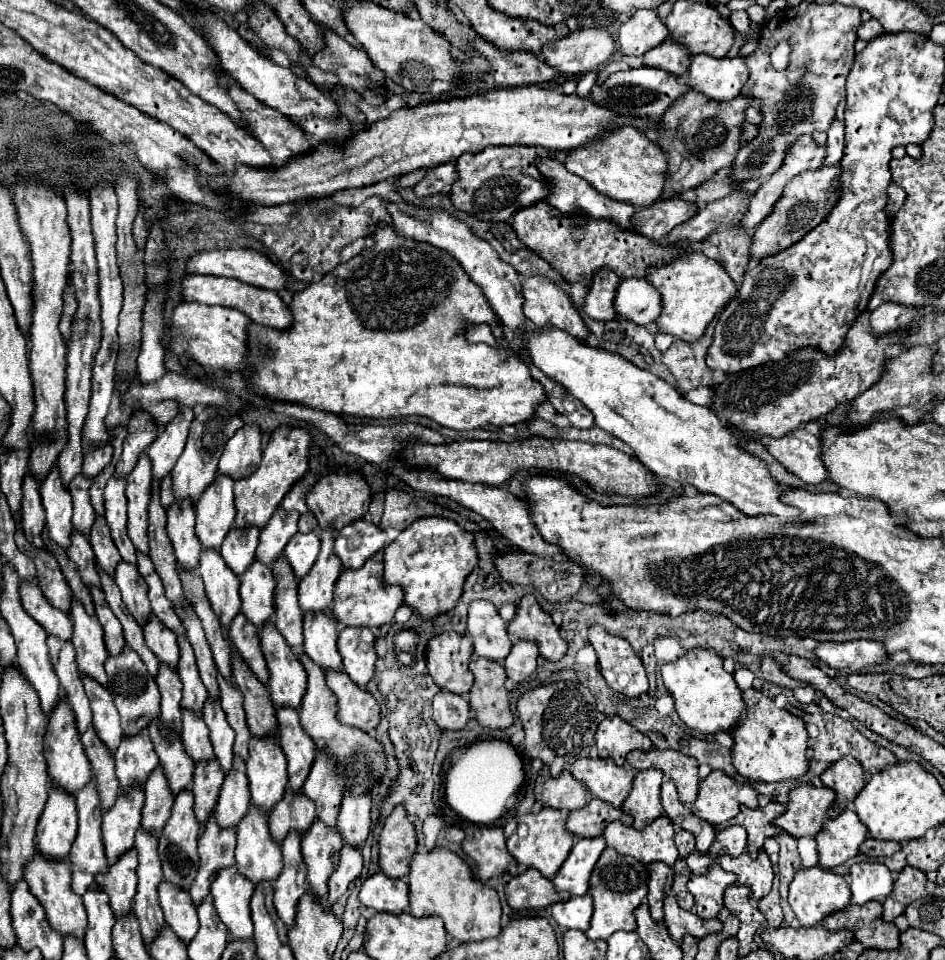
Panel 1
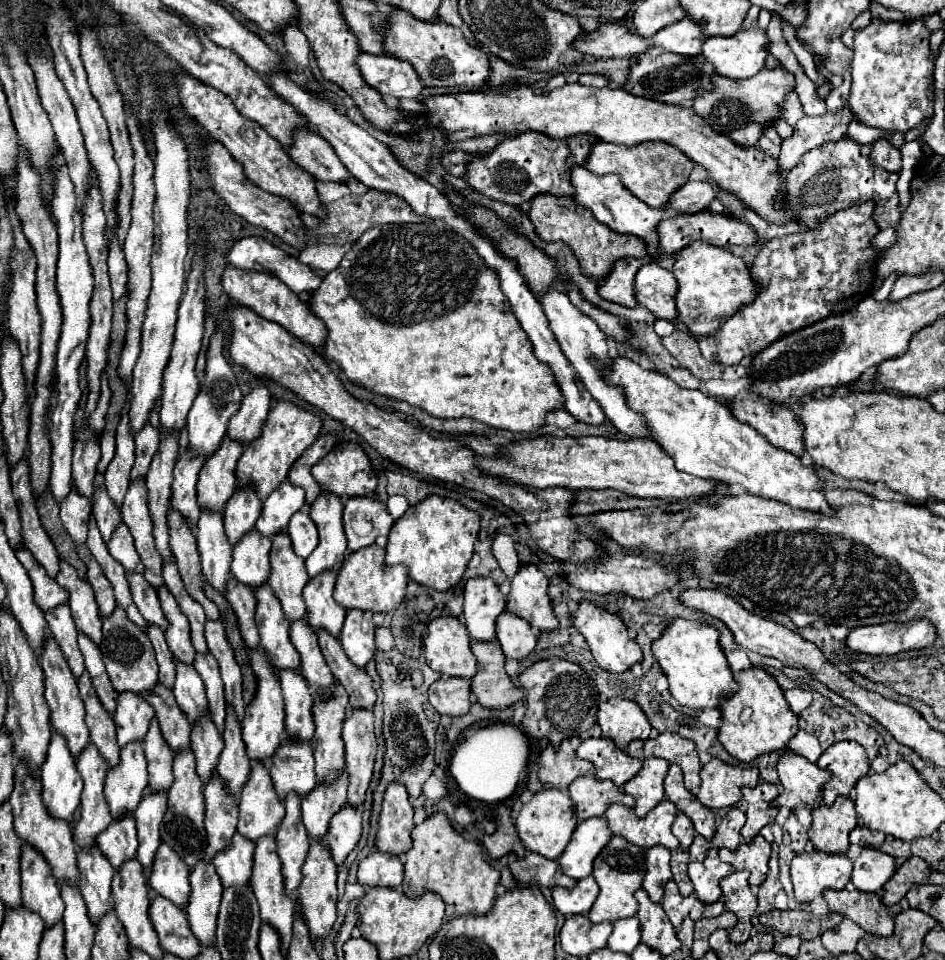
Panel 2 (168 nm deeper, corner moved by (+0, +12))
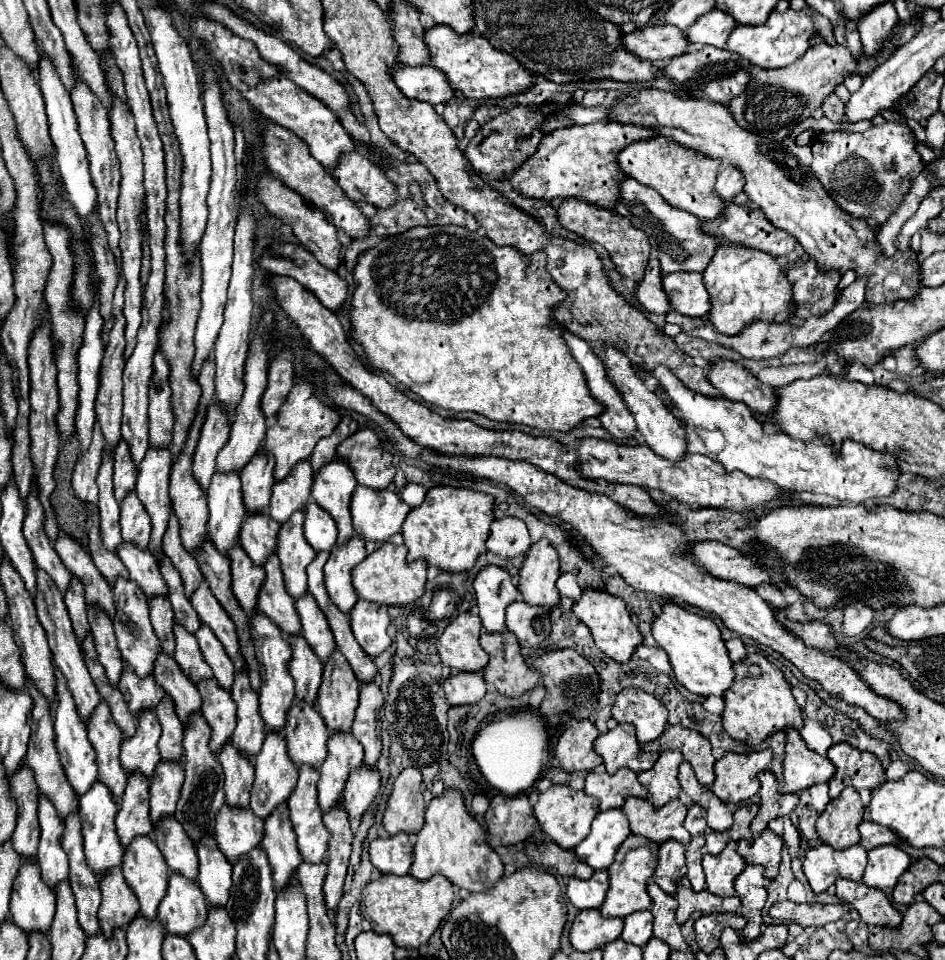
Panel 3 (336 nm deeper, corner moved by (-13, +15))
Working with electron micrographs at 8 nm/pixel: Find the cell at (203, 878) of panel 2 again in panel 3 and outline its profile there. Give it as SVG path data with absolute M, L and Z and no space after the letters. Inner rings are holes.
M203 837L197 845L199 885L211 905L225 905L231 887L231 863L219 851L213 837Z

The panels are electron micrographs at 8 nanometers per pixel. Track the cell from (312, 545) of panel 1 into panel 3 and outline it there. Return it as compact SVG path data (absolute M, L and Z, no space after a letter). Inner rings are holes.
M309 503L305 509L305 539L315 551L331 551L337 543L335 519L317 503Z

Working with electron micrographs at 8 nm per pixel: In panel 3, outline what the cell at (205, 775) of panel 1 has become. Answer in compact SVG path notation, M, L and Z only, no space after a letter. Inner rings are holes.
M215 679L201 681L197 687L203 697L201 713L213 731L211 749L219 753L221 747L231 739L231 733L235 729L235 701L231 701L229 691L223 689Z

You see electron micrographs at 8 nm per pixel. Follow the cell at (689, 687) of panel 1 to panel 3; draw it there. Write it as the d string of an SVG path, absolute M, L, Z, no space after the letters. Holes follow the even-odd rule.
M667 601L661 605L661 615L655 617L651 625L651 633L659 643L659 647L663 647L665 653L669 655L671 667L675 671L675 679L687 691L707 697L707 695L723 695L731 687L735 679L733 663L723 643L721 631L711 619L689 613L677 603Z

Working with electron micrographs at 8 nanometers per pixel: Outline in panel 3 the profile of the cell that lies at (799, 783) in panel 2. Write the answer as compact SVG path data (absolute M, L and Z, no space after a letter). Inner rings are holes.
M785 729L785 733L787 745L783 759L783 785L779 789L783 793L797 793L817 781L829 781L835 773L835 765L827 757L811 751L799 731Z

